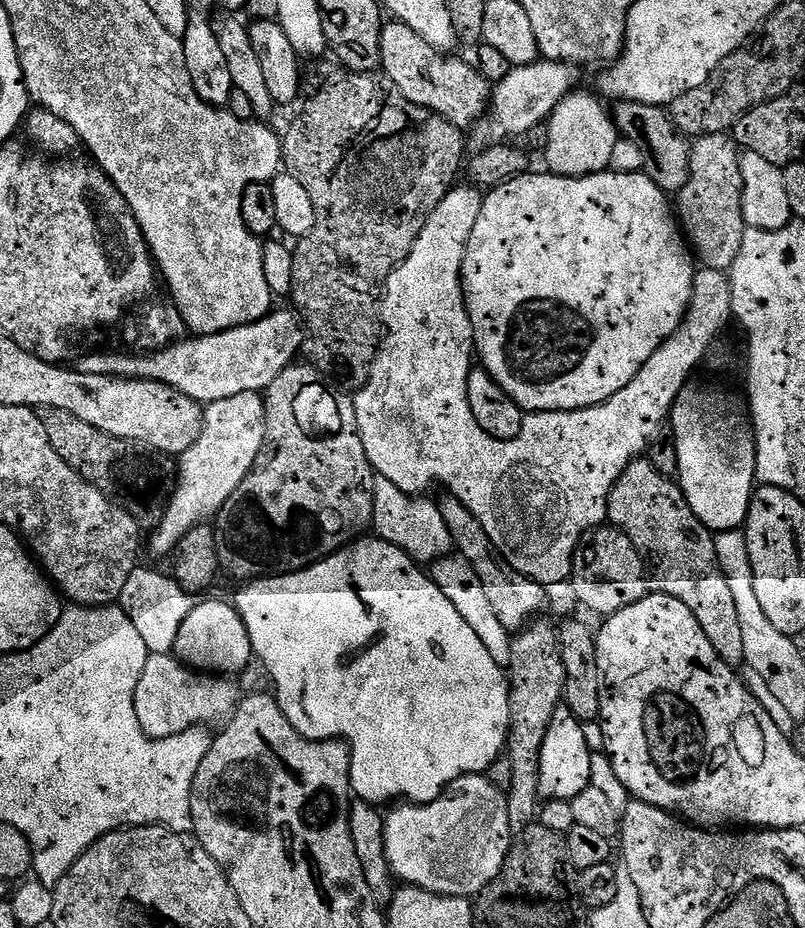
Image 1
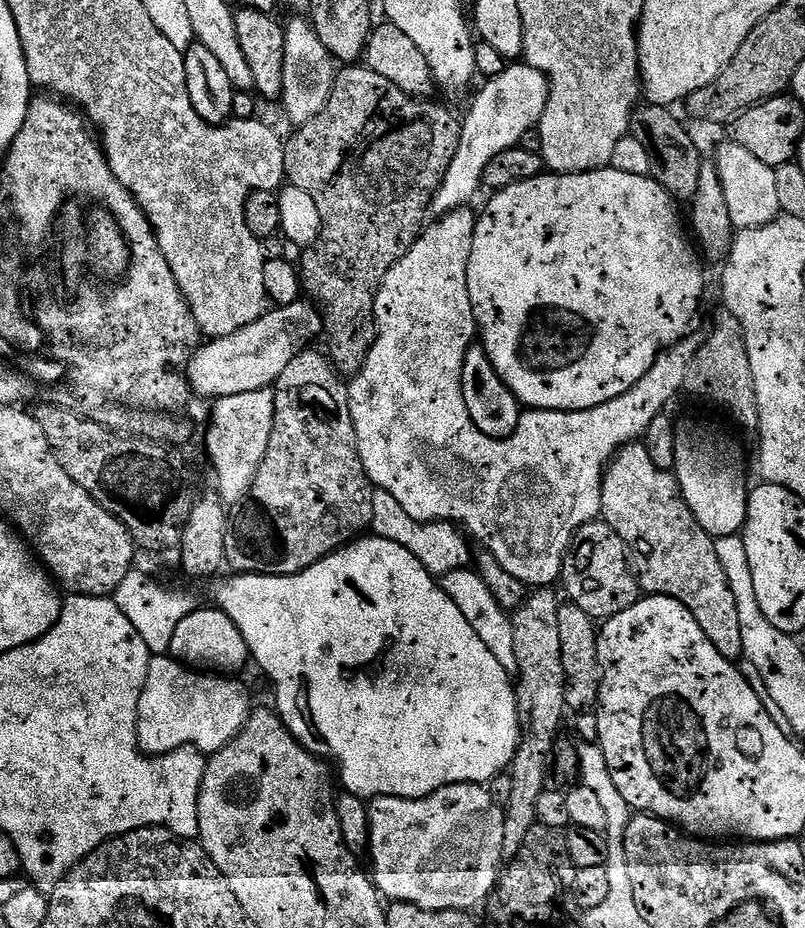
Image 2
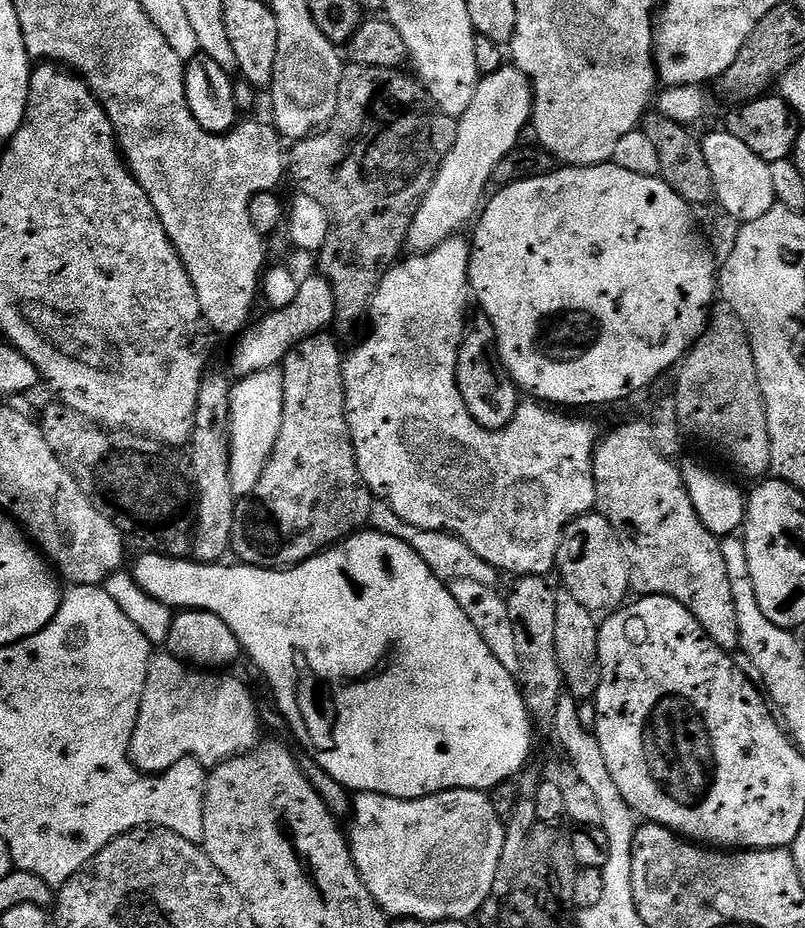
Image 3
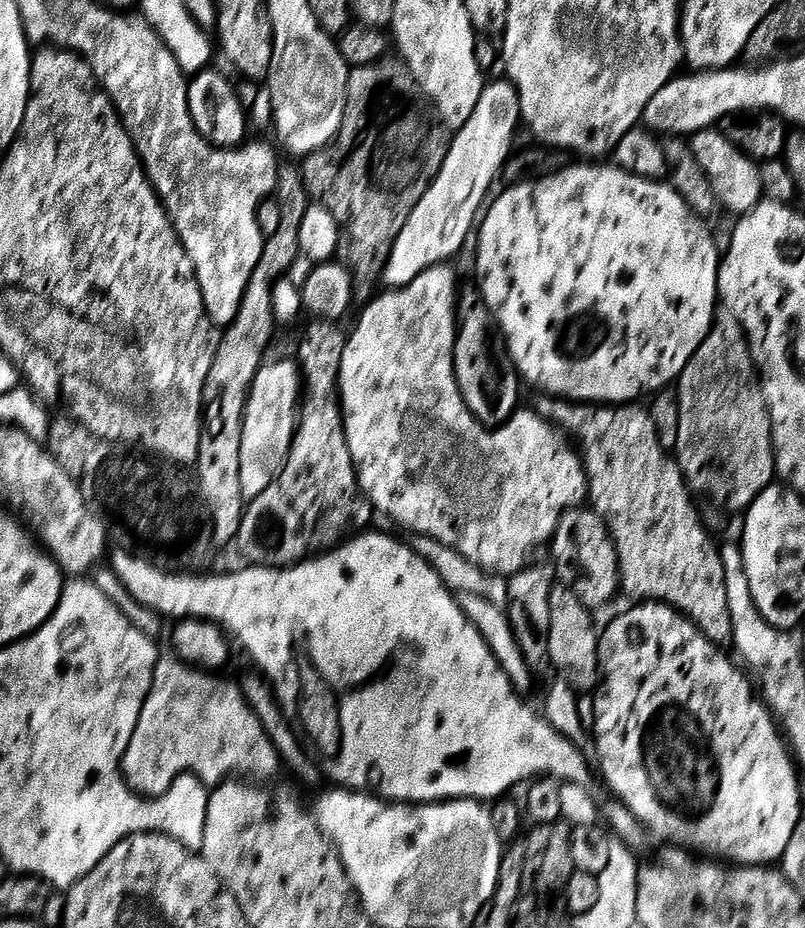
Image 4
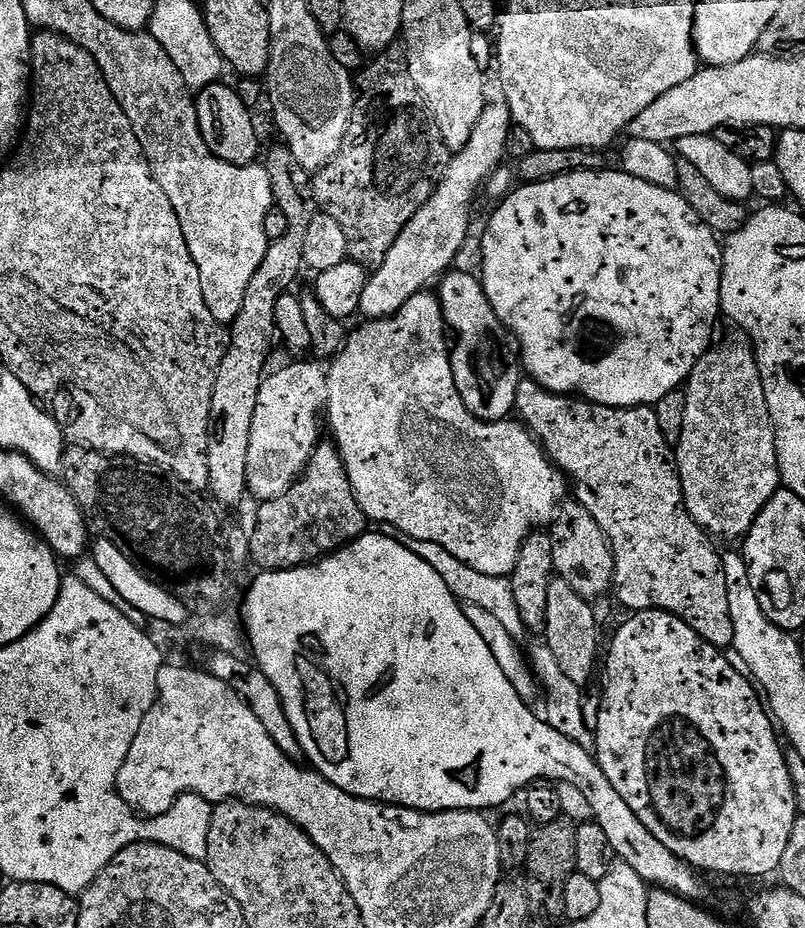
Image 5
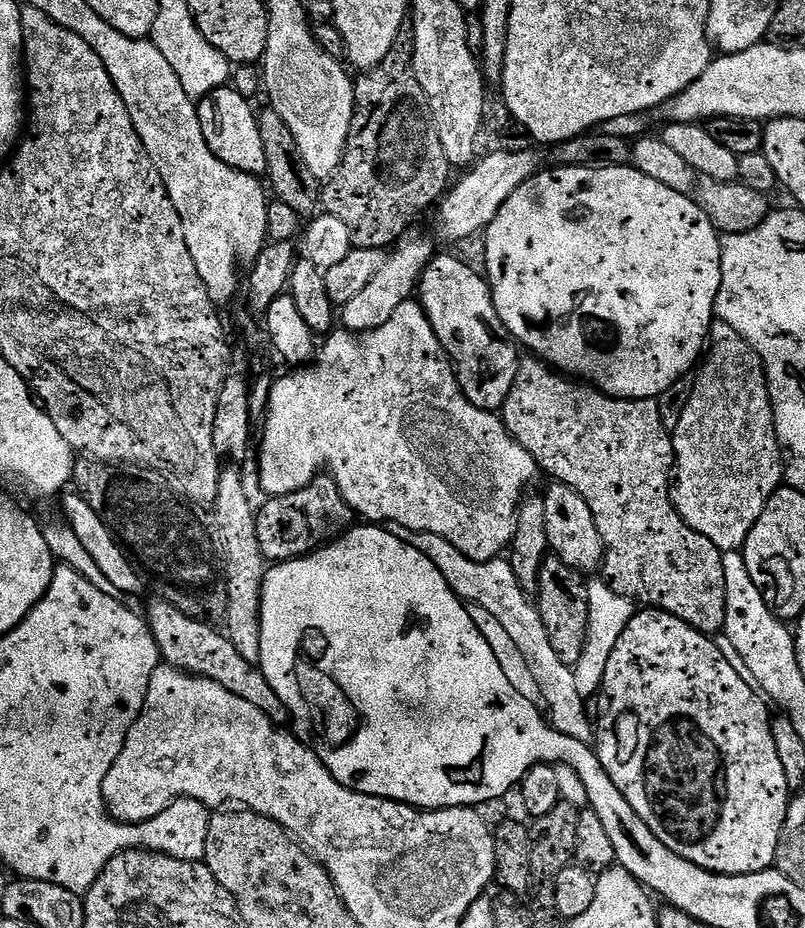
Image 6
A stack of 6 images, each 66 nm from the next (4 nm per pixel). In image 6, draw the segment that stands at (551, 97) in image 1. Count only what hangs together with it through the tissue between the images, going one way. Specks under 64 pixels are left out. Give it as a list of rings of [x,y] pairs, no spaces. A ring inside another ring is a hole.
[[[404,238],[391,249],[384,265],[378,274],[370,280],[370,284],[359,295],[355,295],[350,302],[346,302],[338,312],[338,320],[347,331],[353,334],[363,334],[372,332],[378,326],[390,322],[394,310],[405,300],[413,299],[417,291],[420,275],[424,272],[424,267],[434,255],[432,244],[428,240],[408,240]]]

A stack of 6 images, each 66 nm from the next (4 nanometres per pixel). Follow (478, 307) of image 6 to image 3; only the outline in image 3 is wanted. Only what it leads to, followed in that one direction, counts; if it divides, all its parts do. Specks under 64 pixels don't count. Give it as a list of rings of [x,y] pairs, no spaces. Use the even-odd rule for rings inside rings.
[[[483,314],[477,315],[477,317],[477,320],[475,317],[471,321],[470,327],[465,331],[464,340],[460,344],[456,385],[466,402],[466,410],[470,410],[474,422],[496,432],[499,428],[505,428],[512,422],[516,407],[522,403],[522,400],[518,395],[516,383],[504,369],[500,353],[496,351],[496,335],[492,323]]]

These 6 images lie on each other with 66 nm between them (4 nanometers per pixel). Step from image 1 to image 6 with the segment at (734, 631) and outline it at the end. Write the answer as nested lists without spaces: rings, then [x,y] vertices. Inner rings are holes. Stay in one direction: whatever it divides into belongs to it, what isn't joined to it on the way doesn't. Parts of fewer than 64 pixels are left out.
[[[528,354],[523,357],[518,366],[518,374],[514,374],[514,386],[510,386],[510,394],[506,394],[506,402],[502,409],[502,419],[506,430],[523,448],[536,460],[537,469],[541,473],[549,472],[553,481],[570,486],[586,498],[586,506],[590,506],[590,514],[594,514],[594,526],[598,526],[598,534],[604,543],[604,563],[602,565],[602,579],[610,590],[635,602],[640,606],[660,608],[664,612],[674,614],[682,622],[686,622],[694,630],[703,632],[705,636],[715,637],[723,633],[726,622],[726,574],[724,573],[724,553],[710,538],[698,534],[698,530],[686,523],[672,505],[672,478],[674,475],[674,461],[676,455],[672,449],[672,434],[662,426],[662,417],[655,399],[650,400],[621,400],[618,396],[607,396],[595,386],[584,382],[577,382],[559,371],[553,370],[543,360]]]

